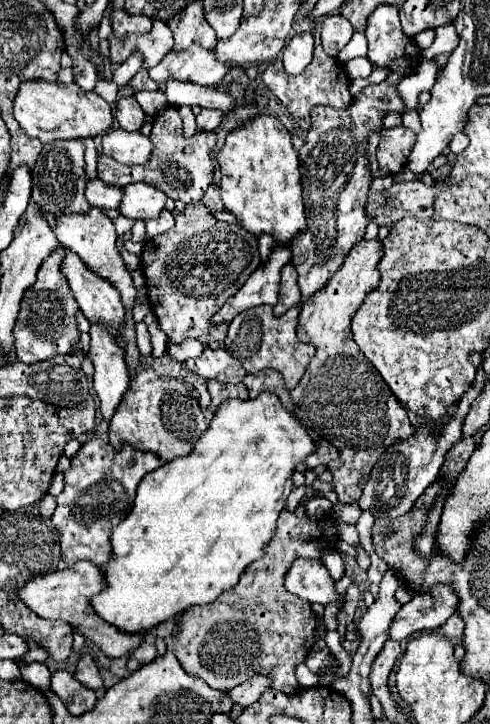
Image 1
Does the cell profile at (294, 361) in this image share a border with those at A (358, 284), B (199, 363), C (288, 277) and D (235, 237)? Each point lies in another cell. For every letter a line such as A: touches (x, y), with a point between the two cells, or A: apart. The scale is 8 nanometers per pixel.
A: touches (303, 342)
B: touches (237, 360)
C: touches (284, 312)
D: touches (226, 332)

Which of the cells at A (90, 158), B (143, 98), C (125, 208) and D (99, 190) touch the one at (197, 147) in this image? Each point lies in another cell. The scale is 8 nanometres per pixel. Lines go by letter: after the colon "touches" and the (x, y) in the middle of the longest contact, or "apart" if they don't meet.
A: touches (97, 166)
B: touches (160, 112)
C: touches (149, 184)
D: touches (109, 184)

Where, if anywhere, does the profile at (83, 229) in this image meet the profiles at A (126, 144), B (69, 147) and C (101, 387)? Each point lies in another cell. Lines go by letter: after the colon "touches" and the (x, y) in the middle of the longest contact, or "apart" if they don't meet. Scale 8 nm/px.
A: apart
B: touches (73, 212)
C: touches (125, 361)

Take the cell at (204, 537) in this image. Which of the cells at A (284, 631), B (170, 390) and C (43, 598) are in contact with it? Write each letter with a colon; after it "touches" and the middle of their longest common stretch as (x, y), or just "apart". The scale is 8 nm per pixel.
A: touches (243, 569)
B: touches (193, 447)
C: touches (103, 618)

